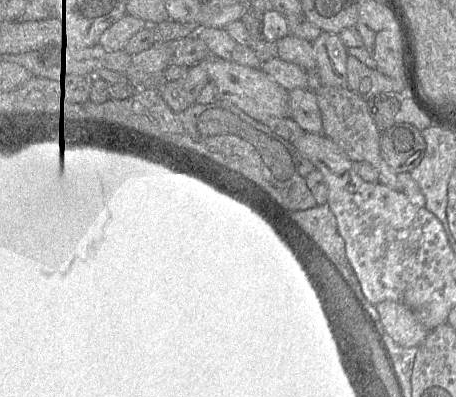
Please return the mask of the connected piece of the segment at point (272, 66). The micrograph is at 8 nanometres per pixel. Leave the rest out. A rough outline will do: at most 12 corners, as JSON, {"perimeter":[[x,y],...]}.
{"perimeter":[[279,57],[260,69],[288,91],[309,89],[309,72]]}

